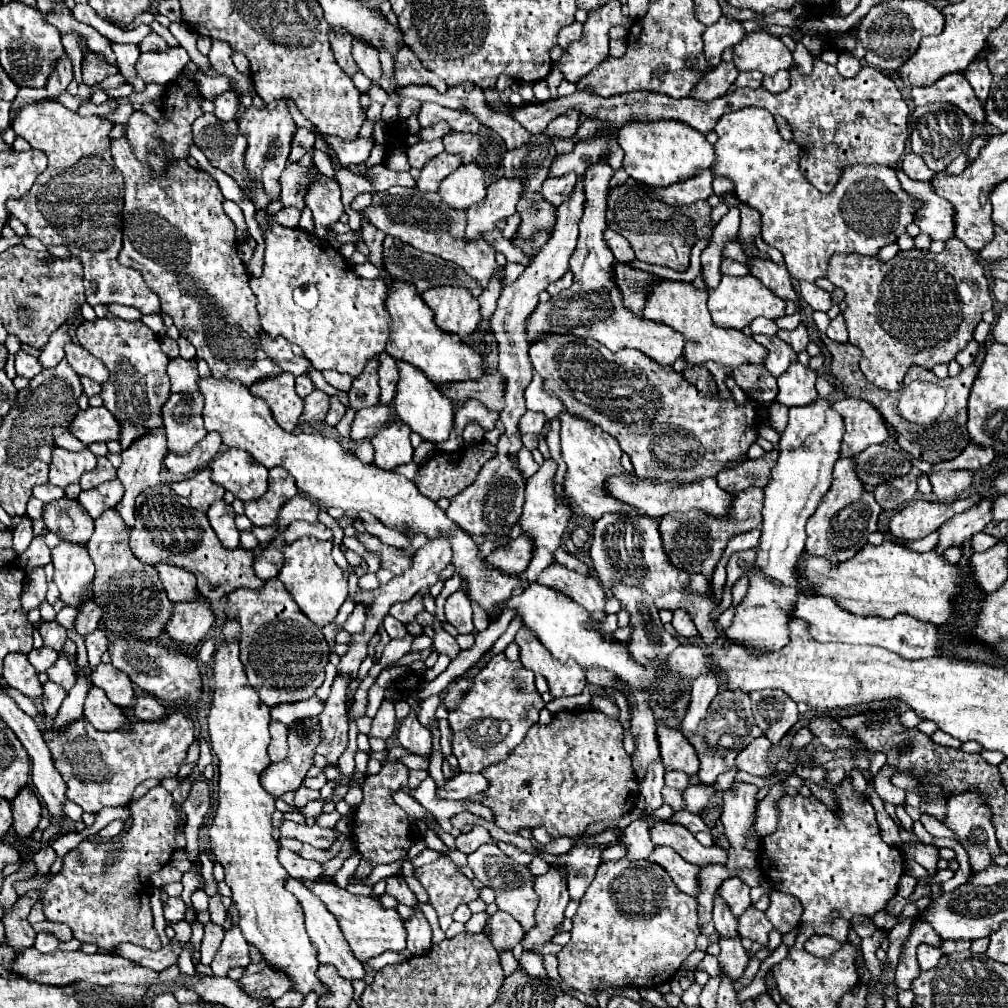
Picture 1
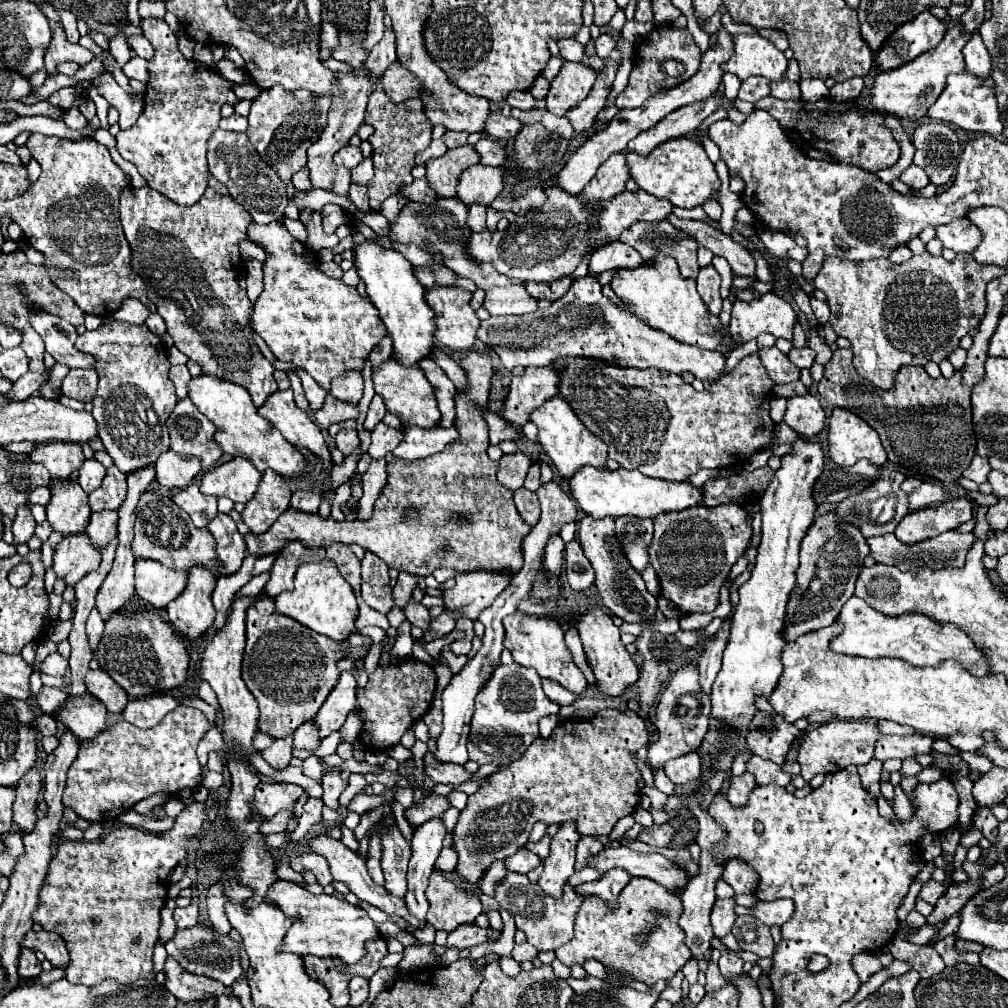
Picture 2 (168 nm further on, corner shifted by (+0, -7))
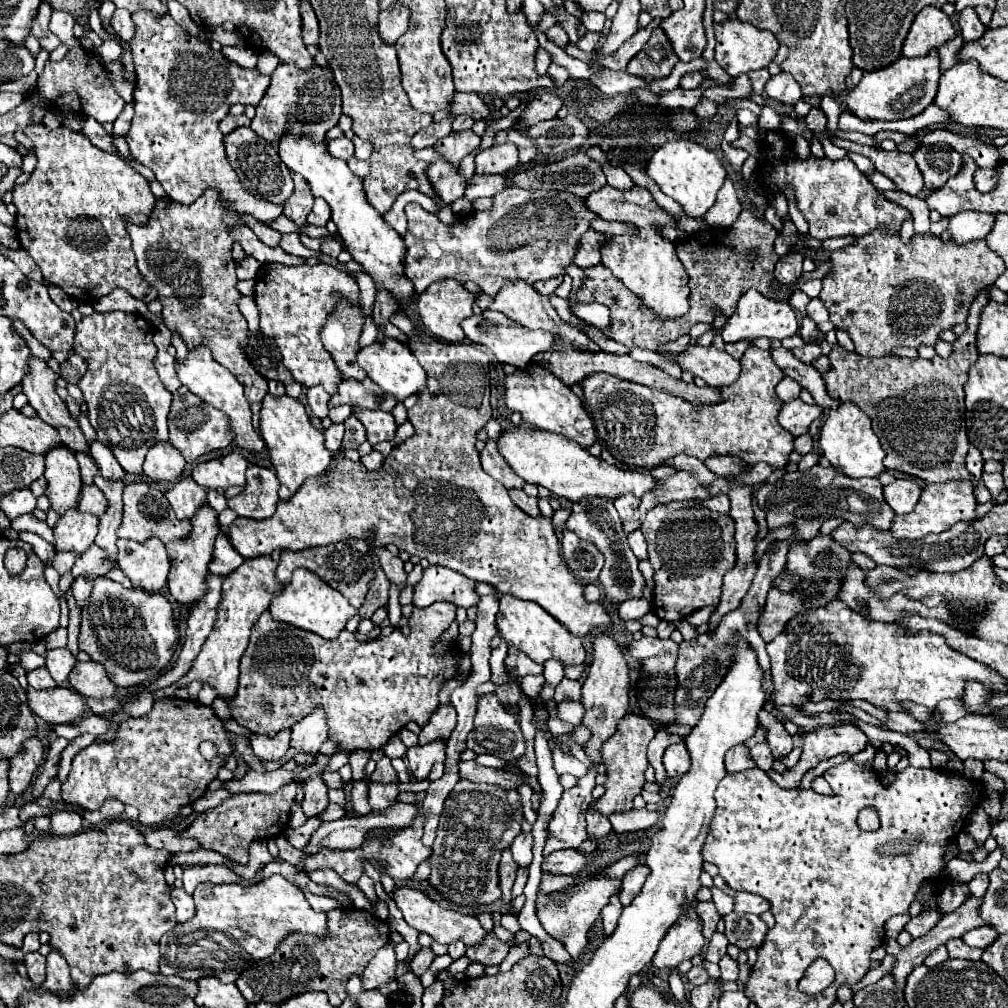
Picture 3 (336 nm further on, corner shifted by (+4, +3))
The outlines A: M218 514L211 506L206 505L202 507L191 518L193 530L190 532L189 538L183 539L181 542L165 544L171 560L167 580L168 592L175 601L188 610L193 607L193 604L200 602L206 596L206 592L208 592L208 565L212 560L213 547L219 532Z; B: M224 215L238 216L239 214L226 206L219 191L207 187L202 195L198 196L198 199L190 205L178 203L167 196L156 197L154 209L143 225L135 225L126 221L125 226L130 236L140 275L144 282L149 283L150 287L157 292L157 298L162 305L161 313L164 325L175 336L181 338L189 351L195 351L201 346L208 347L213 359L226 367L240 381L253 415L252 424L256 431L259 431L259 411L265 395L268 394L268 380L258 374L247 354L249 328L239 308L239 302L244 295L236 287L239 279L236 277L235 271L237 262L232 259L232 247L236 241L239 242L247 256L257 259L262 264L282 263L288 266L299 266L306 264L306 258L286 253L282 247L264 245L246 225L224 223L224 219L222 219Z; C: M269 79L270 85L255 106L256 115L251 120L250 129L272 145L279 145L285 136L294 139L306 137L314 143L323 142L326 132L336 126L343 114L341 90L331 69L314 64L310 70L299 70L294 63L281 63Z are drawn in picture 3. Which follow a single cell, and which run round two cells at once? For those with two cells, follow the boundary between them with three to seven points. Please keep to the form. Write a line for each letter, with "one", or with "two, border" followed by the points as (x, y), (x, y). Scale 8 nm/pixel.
A: one
B: one
C: one

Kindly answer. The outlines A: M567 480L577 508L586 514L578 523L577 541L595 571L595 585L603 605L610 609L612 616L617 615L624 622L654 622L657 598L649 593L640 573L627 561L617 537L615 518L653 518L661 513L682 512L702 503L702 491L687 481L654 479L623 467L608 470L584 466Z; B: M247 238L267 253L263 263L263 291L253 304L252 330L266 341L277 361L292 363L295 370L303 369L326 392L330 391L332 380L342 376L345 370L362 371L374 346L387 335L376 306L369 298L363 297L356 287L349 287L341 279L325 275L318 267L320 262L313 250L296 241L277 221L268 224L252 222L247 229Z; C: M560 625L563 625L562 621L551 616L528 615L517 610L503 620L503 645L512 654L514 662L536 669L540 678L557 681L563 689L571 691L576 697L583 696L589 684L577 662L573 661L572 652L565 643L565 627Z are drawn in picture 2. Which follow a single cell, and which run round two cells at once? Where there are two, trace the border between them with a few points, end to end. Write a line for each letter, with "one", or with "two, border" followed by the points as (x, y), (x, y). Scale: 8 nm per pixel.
A: two, border (586, 516), (590, 515), (594, 518), (610, 516), (614, 518)
B: one
C: one

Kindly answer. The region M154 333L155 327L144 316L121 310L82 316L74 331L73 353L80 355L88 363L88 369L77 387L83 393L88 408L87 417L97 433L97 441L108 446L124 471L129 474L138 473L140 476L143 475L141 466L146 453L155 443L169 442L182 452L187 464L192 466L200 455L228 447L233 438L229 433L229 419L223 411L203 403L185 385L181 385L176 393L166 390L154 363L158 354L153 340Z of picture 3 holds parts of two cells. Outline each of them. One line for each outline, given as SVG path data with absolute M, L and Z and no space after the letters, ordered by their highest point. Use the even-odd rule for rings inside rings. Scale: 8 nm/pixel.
M121 310L82 316L74 331L73 353L80 355L88 363L88 369L77 387L83 393L88 408L87 417L97 433L97 441L108 446L124 471L129 474L138 473L140 476L143 475L141 466L148 449L155 443L169 442L167 418L173 393L166 390L155 367L158 348L153 340L154 333L155 327L144 316Z
M181 385L176 393L173 393L173 400L167 418L169 430L169 443L178 451L182 452L187 464L192 466L200 455L224 449L232 443L233 436L229 433L229 419L223 411L211 407L185 385Z

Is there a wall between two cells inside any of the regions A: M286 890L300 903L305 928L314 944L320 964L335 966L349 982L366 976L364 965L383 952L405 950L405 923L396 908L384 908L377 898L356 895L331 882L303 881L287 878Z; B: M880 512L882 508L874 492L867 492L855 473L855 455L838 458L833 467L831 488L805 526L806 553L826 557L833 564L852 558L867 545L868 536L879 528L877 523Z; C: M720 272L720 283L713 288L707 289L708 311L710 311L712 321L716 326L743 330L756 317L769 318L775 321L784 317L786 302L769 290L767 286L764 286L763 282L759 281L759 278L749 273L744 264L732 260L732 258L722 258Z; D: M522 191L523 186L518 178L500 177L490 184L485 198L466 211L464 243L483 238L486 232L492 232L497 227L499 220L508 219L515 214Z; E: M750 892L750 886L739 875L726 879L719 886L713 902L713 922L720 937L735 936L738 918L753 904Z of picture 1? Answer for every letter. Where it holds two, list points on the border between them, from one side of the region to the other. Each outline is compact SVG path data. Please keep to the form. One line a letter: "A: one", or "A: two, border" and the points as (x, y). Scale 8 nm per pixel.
A: two, border (304, 881), (303, 883), (335, 918), (342, 935), (347, 941), (349, 950), (363, 963)
B: one
C: two, border (749, 273), (744, 275), (721, 275)
D: one
E: two, border (718, 892), (723, 903), (737, 919)

